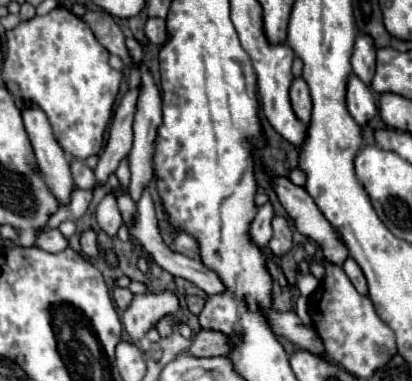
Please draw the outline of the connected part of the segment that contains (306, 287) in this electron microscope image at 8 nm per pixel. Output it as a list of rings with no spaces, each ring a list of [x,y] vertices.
[[[297,270],[297,274],[295,274],[295,280],[297,280],[299,292],[301,292],[303,296],[309,296],[309,294],[319,286],[319,280],[317,280],[315,276],[303,274],[303,272],[299,272],[299,270]]]

